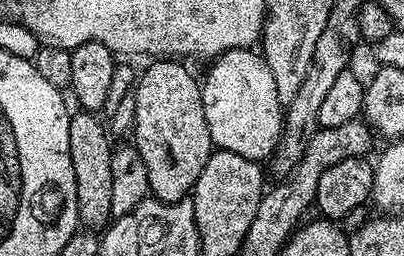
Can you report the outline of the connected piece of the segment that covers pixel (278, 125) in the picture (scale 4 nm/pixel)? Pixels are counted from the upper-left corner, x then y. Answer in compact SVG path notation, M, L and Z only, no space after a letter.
M248 48L226 50L210 66L211 71L207 79L202 79L201 89L205 124L209 128L212 143L218 149L237 152L262 163L275 152L275 146L283 134L285 113L284 103L277 96L277 84L273 84L273 72L269 72L269 64L262 53Z

